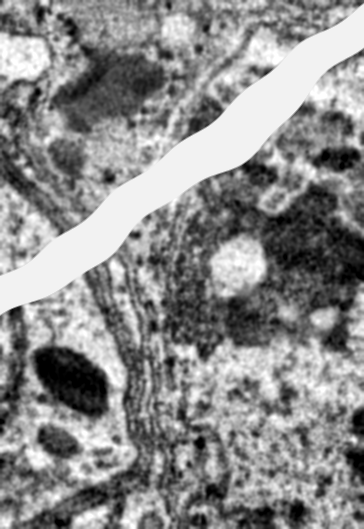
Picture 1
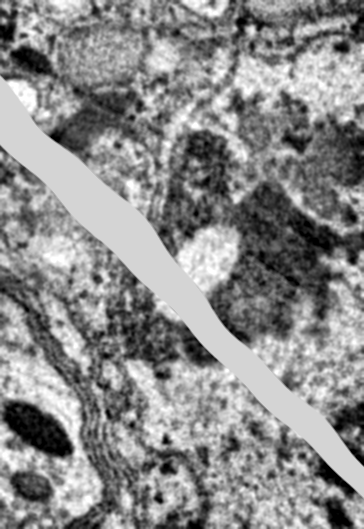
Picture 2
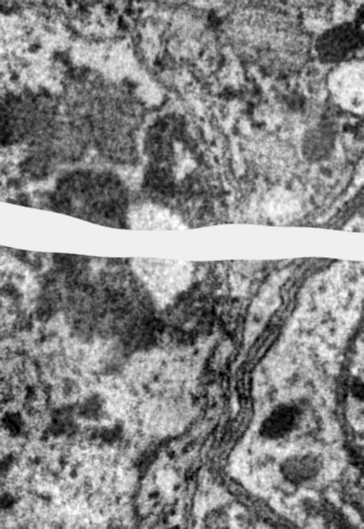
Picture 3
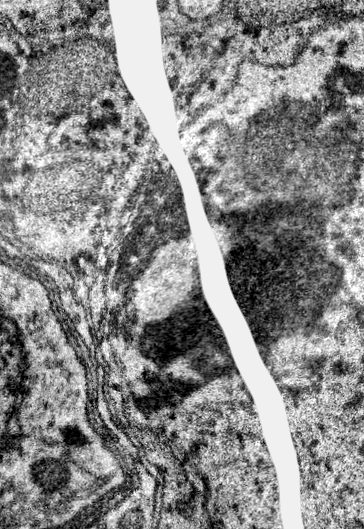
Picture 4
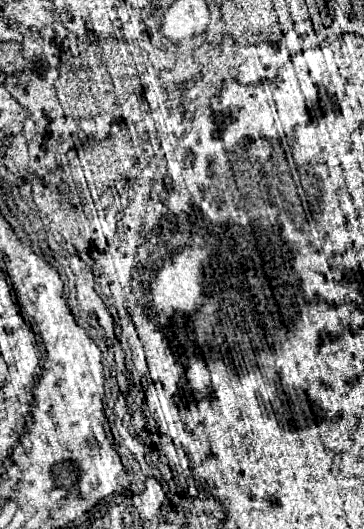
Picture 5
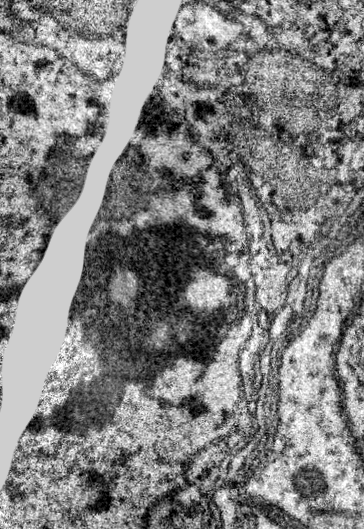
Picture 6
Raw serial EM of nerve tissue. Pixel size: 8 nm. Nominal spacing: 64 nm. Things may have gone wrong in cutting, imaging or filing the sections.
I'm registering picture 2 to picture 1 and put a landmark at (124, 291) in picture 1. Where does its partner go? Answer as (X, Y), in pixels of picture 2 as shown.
(64, 326)

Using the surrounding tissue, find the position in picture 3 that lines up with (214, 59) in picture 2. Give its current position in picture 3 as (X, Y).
(158, 38)

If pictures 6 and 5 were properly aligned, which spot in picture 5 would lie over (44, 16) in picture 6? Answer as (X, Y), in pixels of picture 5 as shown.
(299, 22)

